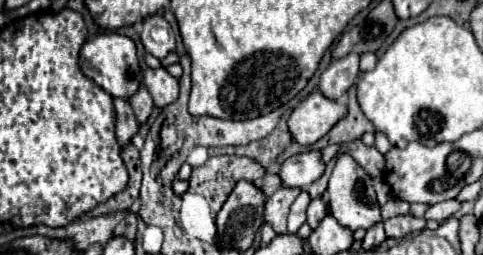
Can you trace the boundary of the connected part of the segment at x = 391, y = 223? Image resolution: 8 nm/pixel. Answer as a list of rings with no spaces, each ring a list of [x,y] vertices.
[[[396,216],[396,218],[384,220],[384,228],[386,228],[386,236],[400,238],[404,234],[410,234],[410,232],[416,232],[416,230],[424,230],[426,228],[426,218]]]

